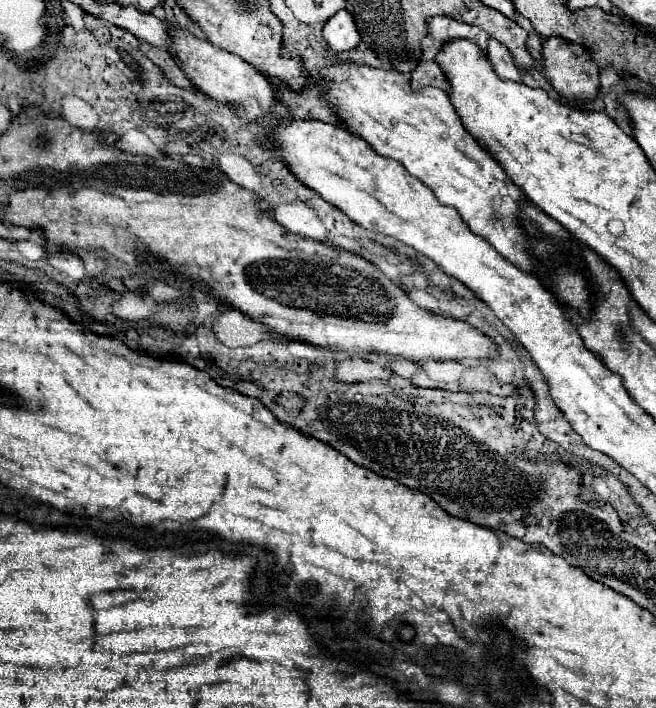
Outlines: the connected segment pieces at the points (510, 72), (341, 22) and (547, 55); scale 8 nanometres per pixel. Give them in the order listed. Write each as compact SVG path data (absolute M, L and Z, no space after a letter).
M490 39L490 43L488 43L488 61L492 63L492 69L496 75L500 75L500 79L504 79L504 81L520 81L522 79L522 73L516 69L512 55L496 39Z
M346 9L338 11L326 25L324 25L324 41L328 45L328 49L332 49L334 53L340 51L348 51L354 49L360 41L360 35L356 31L356 25L352 23L352 17Z
M550 37L550 39L544 39L542 53L544 53L544 65L546 65L544 75L548 77L552 87L560 93L560 97L576 105L584 105L596 99L598 87L600 87L600 69L594 61L590 61L590 55L584 47L576 43L568 43L560 37Z

